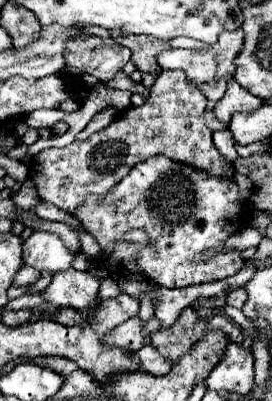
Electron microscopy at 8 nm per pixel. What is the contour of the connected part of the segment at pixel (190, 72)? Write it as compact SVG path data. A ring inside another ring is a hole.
M241 28L233 32L221 32L219 40L203 50L165 50L157 56L157 62L165 70L183 70L195 84L221 80L227 74L235 74L235 58L243 44Z

